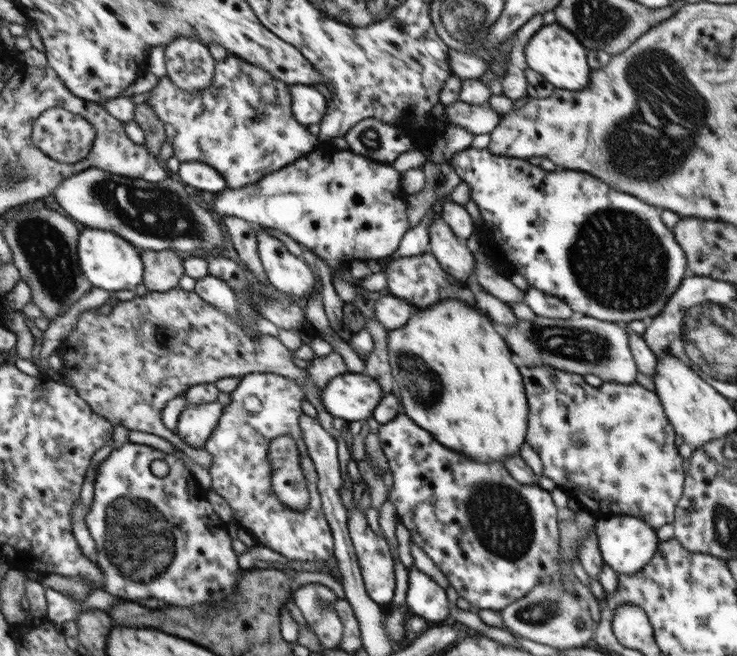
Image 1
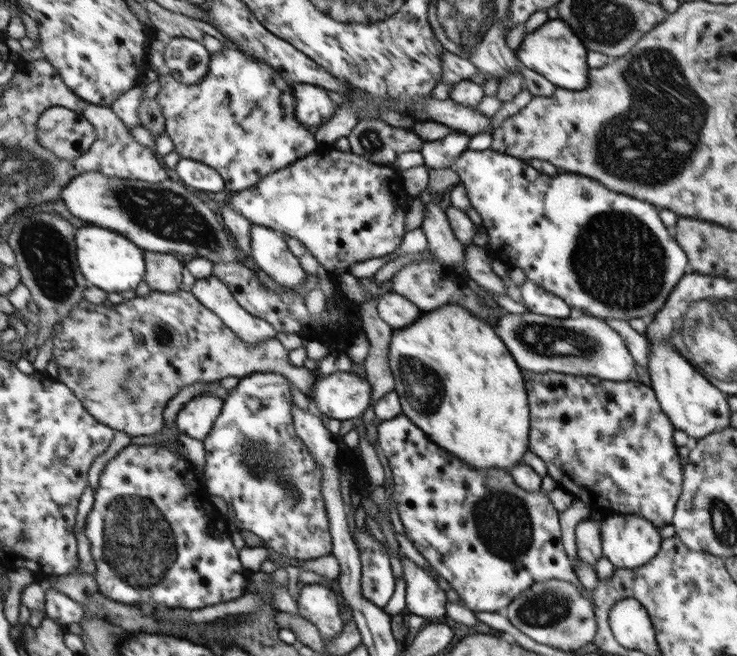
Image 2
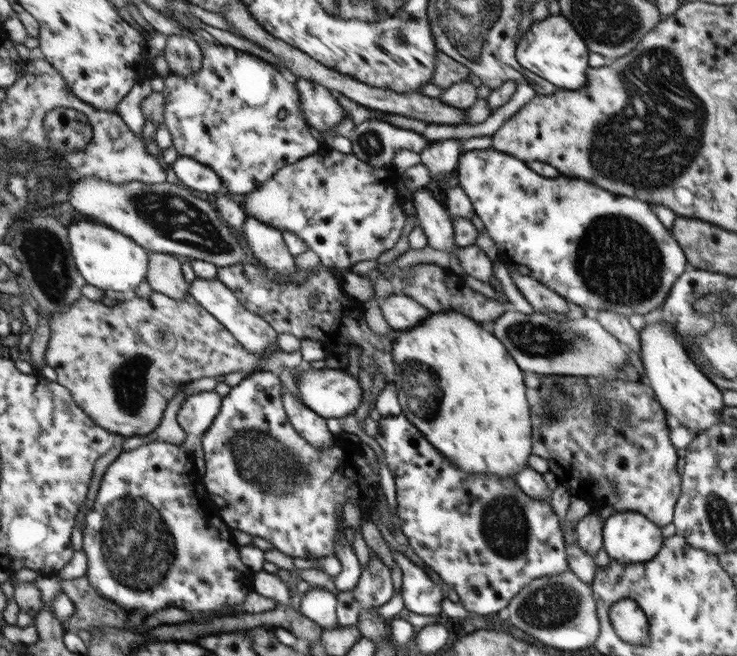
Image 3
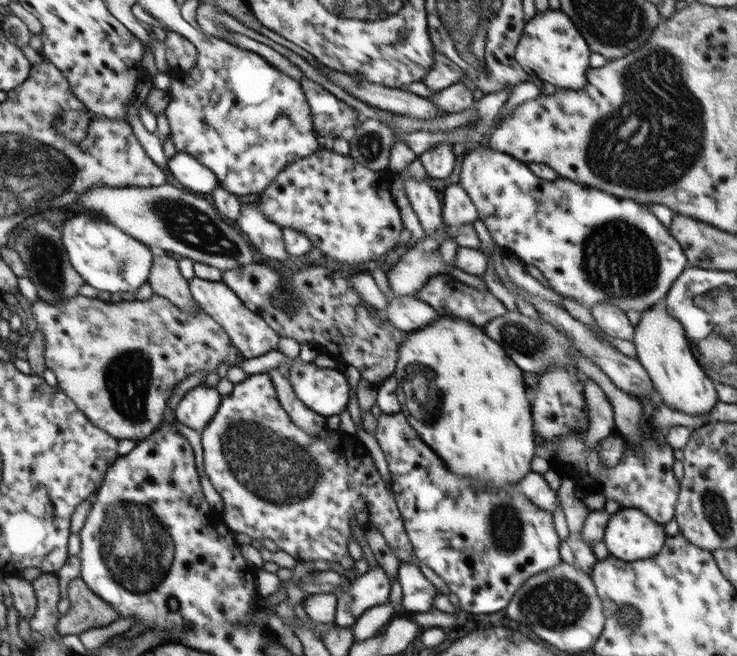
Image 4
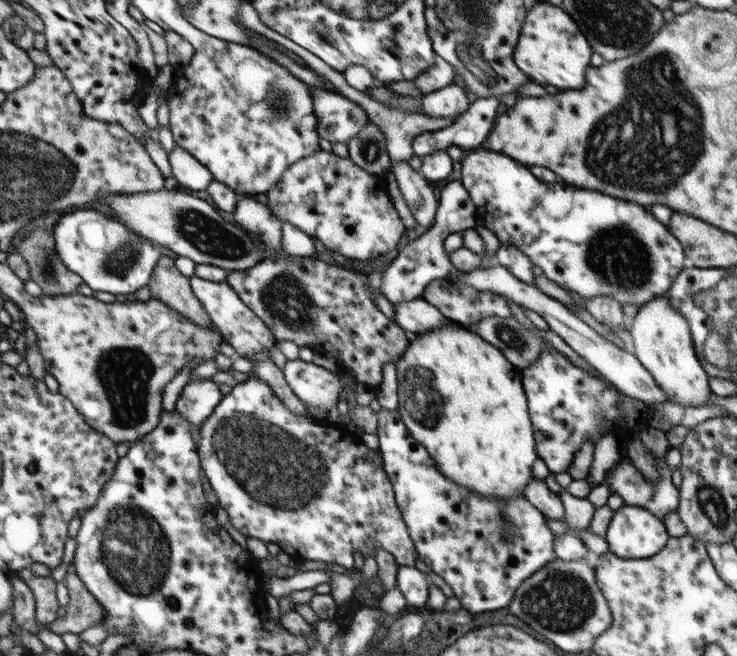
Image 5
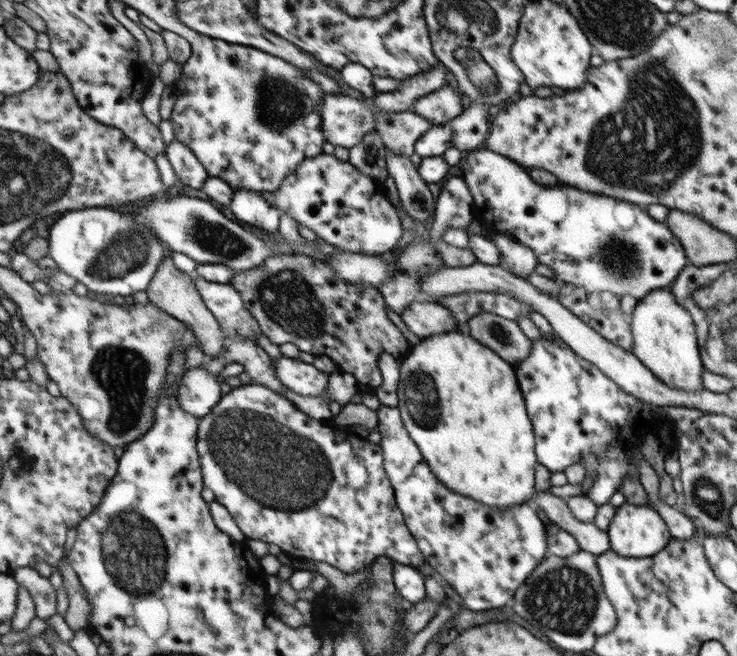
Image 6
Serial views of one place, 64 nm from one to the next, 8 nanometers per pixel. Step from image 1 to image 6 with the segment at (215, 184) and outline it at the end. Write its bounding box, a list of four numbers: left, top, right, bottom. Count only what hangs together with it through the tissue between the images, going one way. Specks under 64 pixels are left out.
[164,139,209,189]

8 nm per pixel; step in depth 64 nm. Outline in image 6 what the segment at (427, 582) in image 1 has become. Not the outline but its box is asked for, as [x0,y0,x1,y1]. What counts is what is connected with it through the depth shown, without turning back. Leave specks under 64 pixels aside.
[393,561,427,605]

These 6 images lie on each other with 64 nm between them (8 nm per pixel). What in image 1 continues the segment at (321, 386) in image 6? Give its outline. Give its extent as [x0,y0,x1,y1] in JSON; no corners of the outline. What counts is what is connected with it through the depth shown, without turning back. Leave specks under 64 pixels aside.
[320,372,382,422]

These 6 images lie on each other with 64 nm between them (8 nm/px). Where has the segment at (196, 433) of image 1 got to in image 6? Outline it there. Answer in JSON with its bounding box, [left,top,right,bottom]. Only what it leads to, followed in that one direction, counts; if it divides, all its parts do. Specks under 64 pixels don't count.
[177,364,222,420]

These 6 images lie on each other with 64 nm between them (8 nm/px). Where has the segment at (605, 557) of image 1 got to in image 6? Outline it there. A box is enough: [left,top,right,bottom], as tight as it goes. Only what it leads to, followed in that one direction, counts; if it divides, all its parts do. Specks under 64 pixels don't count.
[607,503,672,558]

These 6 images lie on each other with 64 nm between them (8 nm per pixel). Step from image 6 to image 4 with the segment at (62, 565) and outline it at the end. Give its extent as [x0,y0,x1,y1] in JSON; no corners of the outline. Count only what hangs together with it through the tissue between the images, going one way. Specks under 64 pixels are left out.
[56,577,120,636]

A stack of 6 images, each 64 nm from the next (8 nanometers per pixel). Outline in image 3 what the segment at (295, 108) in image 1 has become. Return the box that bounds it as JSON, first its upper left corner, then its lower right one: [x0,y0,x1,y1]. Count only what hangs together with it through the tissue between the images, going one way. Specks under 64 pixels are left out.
[296,79,347,133]

